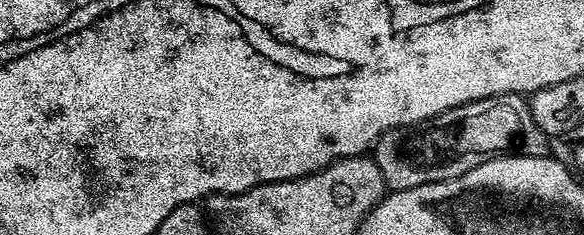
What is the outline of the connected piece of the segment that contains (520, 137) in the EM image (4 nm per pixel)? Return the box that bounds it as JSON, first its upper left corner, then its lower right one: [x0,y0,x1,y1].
[374,93,549,191]

